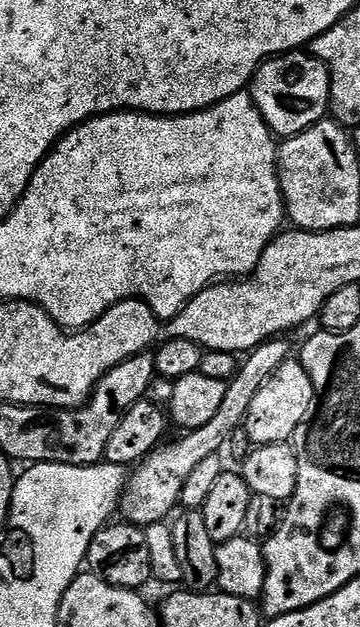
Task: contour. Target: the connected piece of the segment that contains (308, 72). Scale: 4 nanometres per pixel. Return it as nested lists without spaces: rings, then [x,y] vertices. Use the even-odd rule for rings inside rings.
[[[306,50],[271,56],[254,74],[252,95],[275,137],[289,138],[327,119],[330,112],[330,72],[322,61]]]

